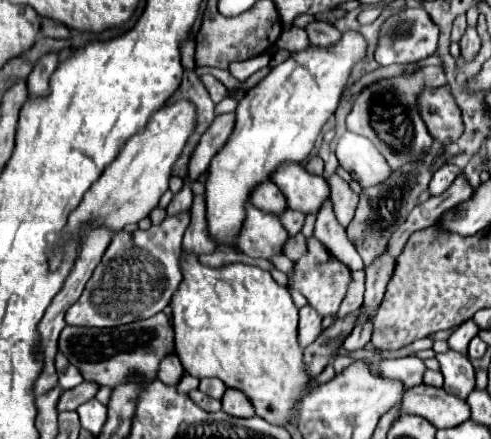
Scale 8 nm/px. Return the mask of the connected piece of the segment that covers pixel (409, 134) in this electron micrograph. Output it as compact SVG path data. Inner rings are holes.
M425 66L411 78L385 78L371 86L367 86L355 100L353 110L347 116L347 130L355 132L359 136L369 138L375 148L385 156L387 164L395 168L403 168L403 164L409 164L411 160L417 160L431 148L431 134L423 120L419 120L417 110L417 96L425 86L445 86L447 78L443 76L443 70L439 66Z

